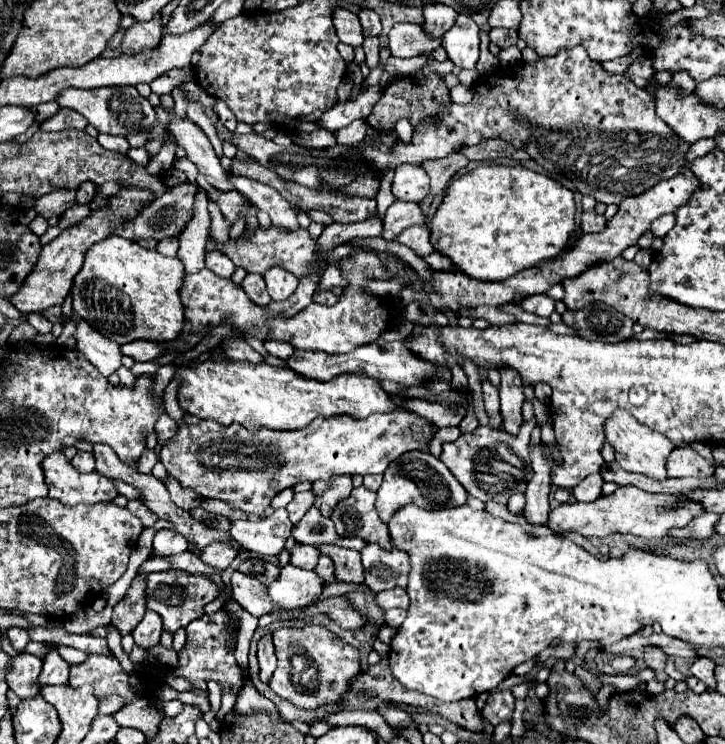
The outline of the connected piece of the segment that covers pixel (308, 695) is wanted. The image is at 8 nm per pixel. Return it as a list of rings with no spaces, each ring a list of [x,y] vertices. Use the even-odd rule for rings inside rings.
[[[307,625],[307,627],[279,627],[273,631],[273,645],[275,645],[275,657],[277,657],[277,669],[271,677],[271,691],[275,695],[279,695],[281,699],[287,699],[289,703],[293,703],[297,709],[317,709],[319,705],[327,705],[327,703],[341,703],[345,693],[351,687],[351,679],[355,675],[361,673],[361,655],[359,649],[355,649],[353,645],[343,643],[337,635],[333,635],[331,631],[327,631],[325,627],[317,627],[317,625]],[[295,657],[303,657],[303,671],[297,673],[293,671],[297,665],[293,663]]]

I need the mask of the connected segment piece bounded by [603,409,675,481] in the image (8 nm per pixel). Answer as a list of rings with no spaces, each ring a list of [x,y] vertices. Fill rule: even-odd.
[[[617,409],[615,413],[611,413],[607,417],[603,433],[605,433],[607,443],[615,449],[615,461],[623,469],[633,471],[633,473],[643,473],[643,475],[659,479],[659,481],[667,479],[665,477],[665,461],[667,461],[669,453],[675,449],[675,445],[665,435],[641,425],[631,413],[627,413],[623,409]]]

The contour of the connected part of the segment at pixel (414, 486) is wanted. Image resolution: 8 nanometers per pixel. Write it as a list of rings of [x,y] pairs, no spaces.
[[[413,451],[401,455],[383,475],[383,483],[377,491],[377,513],[381,521],[389,521],[389,517],[401,509],[401,505],[415,503],[423,509],[443,509],[443,507],[459,507],[467,501],[467,491],[463,485],[451,475],[451,471],[431,453],[427,451]]]

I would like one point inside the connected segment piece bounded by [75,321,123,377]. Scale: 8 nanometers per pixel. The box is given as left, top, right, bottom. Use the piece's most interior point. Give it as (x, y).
(106, 355)

